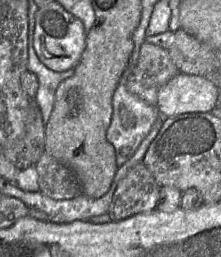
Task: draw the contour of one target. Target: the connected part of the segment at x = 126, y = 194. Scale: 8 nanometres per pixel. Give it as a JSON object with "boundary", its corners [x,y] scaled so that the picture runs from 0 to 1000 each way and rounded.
{"boundary":[[[629,630],[534,712],[484,833],[502,844],[507,860],[543,860],[602,837],[688,821],[706,809],[719,747],[724,724],[688,673],[647,630]]]}

